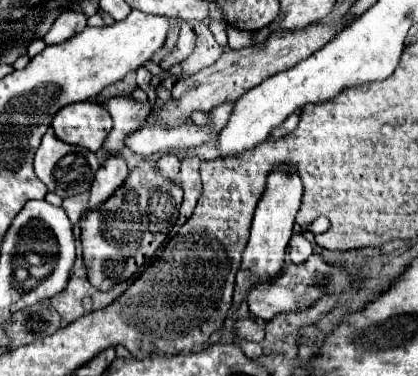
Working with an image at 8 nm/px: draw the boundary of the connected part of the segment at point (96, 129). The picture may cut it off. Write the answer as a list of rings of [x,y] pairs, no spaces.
[[[83,101],[63,107],[53,117],[53,129],[57,137],[69,145],[81,145],[89,151],[99,151],[109,129],[113,125],[103,105],[95,101]]]

